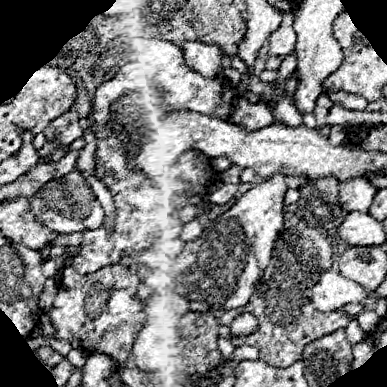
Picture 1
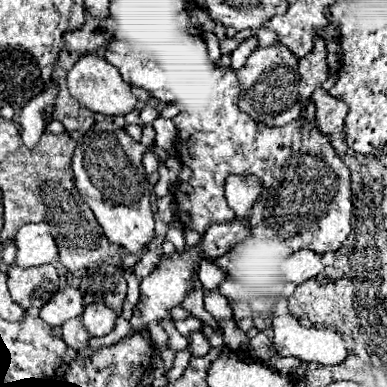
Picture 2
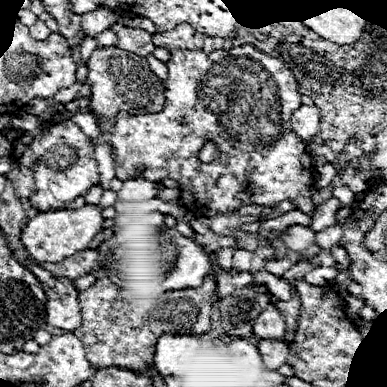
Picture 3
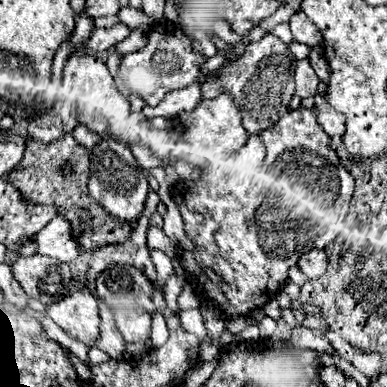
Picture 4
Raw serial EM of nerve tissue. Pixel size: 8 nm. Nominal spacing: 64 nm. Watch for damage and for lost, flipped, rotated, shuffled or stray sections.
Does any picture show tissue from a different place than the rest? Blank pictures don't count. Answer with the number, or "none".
none

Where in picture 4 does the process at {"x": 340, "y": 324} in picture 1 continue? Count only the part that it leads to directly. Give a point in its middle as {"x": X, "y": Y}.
{"x": 42, "y": 176}

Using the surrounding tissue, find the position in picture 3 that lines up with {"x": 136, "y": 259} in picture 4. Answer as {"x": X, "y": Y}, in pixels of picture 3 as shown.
{"x": 233, "y": 281}

